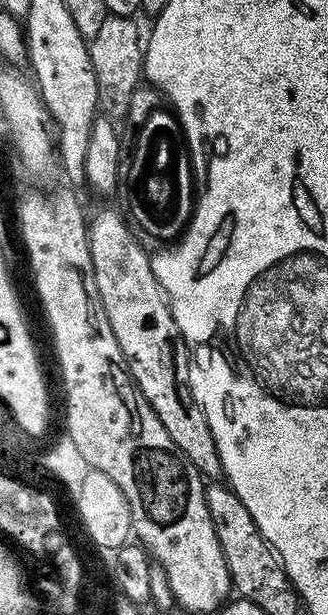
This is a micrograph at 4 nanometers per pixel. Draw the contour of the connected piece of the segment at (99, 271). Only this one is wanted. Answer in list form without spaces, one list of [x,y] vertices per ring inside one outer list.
[[[97,210],[94,214],[92,211],[87,222],[95,284],[99,288],[111,332],[115,332],[115,340],[119,340],[129,374],[151,404],[155,416],[159,416],[159,424],[167,428],[183,456],[187,456],[206,479],[220,479],[223,471],[215,436],[211,436],[211,424],[207,424],[207,416],[189,387],[189,347],[175,324],[173,309],[161,282],[151,268],[150,251],[141,245],[134,227],[118,210]]]

